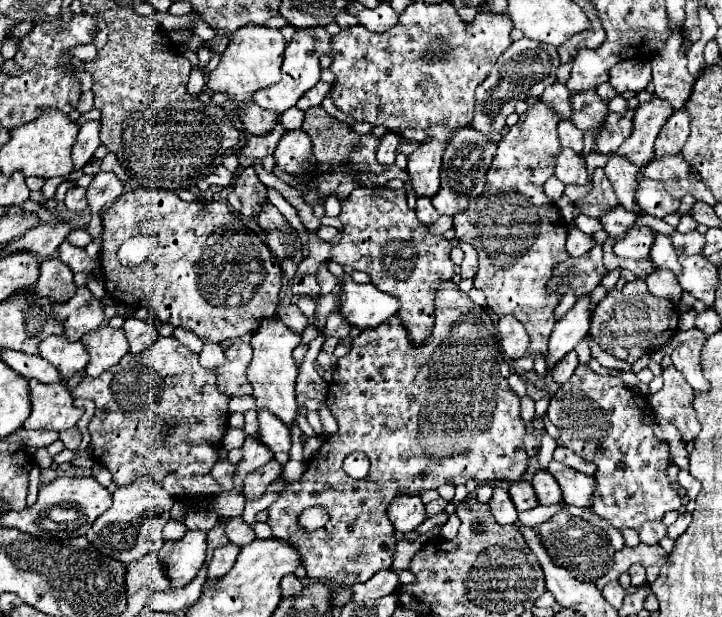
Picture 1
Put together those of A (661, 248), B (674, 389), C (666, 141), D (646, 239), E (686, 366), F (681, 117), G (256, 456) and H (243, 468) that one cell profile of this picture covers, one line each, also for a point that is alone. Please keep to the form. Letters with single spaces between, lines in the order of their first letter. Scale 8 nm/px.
A
B
C F
D
E
G H

